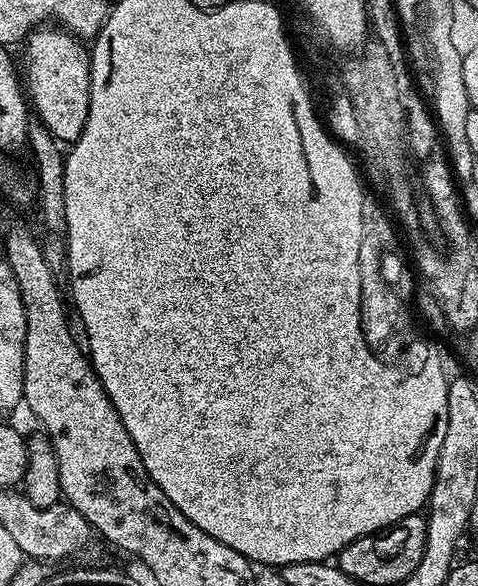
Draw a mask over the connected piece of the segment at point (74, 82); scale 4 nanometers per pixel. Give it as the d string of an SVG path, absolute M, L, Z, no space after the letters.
M51 24L32 30L25 39L26 46L25 80L34 113L60 143L75 142L81 136L89 116L91 55L88 47L67 30Z

